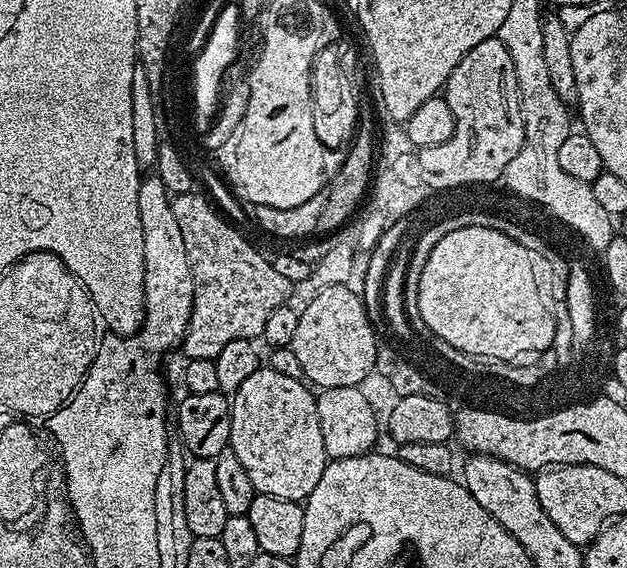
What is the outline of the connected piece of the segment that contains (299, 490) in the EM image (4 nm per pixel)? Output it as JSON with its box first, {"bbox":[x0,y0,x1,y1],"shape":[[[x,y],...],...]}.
{"bbox":[228,365,328,503],"shape":[[[268,365],[259,366],[258,371],[252,373],[252,377],[248,377],[248,381],[244,381],[244,385],[240,385],[240,389],[233,392],[232,398],[230,399],[230,441],[228,447],[229,450],[236,453],[236,457],[240,457],[240,465],[244,465],[244,470],[248,472],[248,477],[252,481],[252,485],[257,494],[271,495],[272,497],[287,499],[293,503],[302,503],[312,493],[312,489],[316,489],[316,484],[319,483],[320,477],[324,473],[328,462],[324,449],[323,434],[320,433],[320,420],[317,416],[315,392],[302,379],[284,377],[284,373],[276,373]]]}

